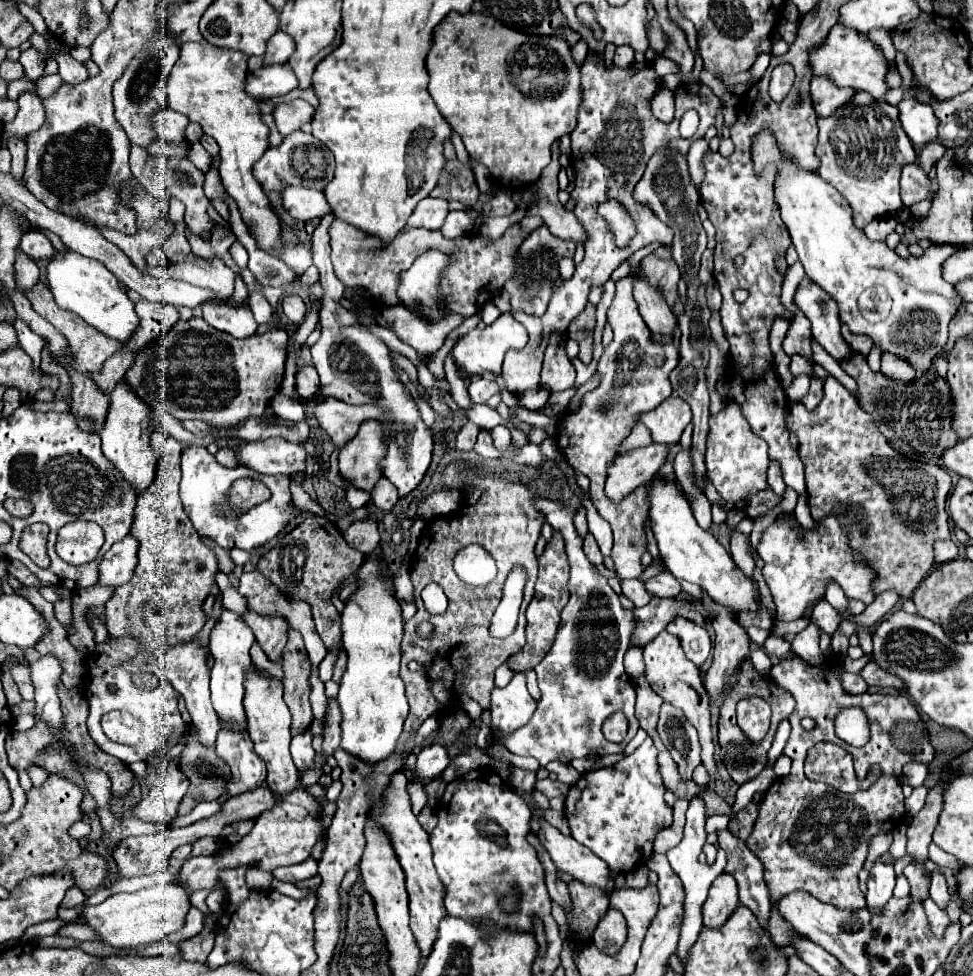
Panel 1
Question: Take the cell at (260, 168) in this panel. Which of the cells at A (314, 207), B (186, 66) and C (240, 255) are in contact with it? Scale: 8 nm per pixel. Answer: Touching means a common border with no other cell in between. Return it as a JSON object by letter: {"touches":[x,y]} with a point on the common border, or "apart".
{"A":{"touches":[301,186]},"B":{"touches":[255,176]},"C":"apart"}

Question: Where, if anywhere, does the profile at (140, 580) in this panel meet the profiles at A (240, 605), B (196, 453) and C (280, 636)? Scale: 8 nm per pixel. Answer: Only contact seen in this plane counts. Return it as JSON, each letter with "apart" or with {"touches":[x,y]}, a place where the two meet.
{"A":{"touches":[217,582]},"B":{"touches":[180,497]},"C":"apart"}

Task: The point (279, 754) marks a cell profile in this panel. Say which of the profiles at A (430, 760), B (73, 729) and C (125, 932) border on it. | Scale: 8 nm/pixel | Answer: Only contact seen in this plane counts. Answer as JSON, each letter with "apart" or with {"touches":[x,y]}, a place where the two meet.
{"A":"apart","B":"apart","C":{"touches":[185,889]}}

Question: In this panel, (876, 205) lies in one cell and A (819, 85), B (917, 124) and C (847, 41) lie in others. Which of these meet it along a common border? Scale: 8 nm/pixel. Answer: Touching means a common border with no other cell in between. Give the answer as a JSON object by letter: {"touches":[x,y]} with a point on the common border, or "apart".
{"A":{"touches":[838,107]},"B":{"touches":[903,129]},"C":{"touches":[870,93]}}

